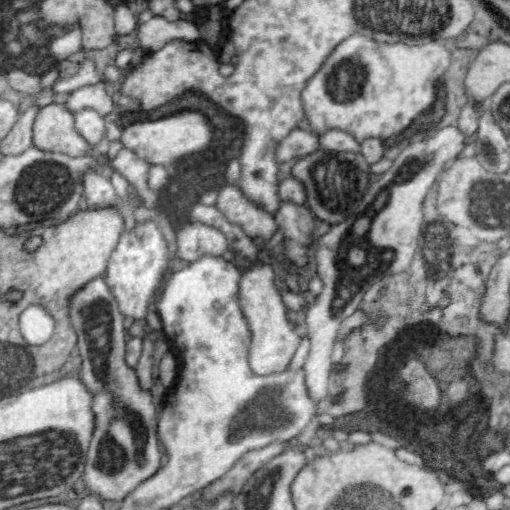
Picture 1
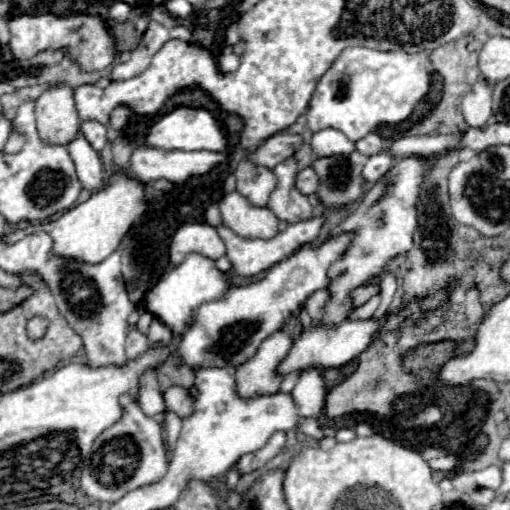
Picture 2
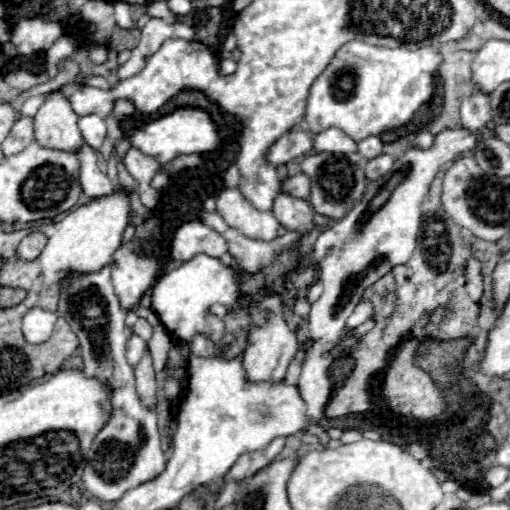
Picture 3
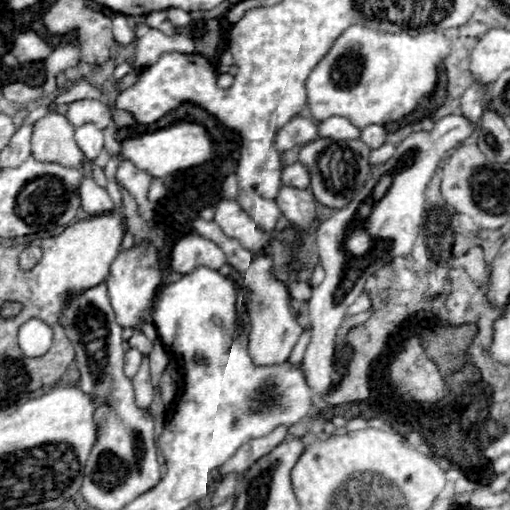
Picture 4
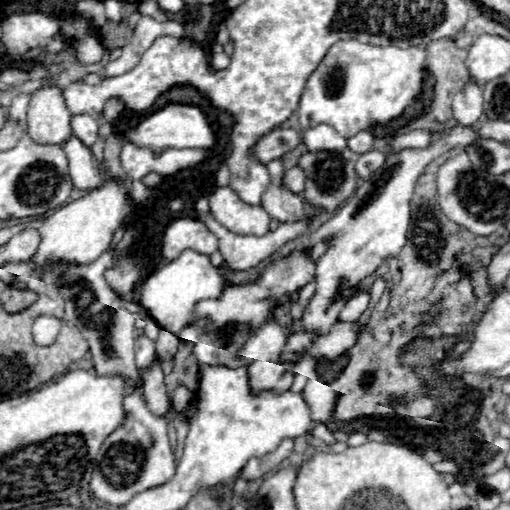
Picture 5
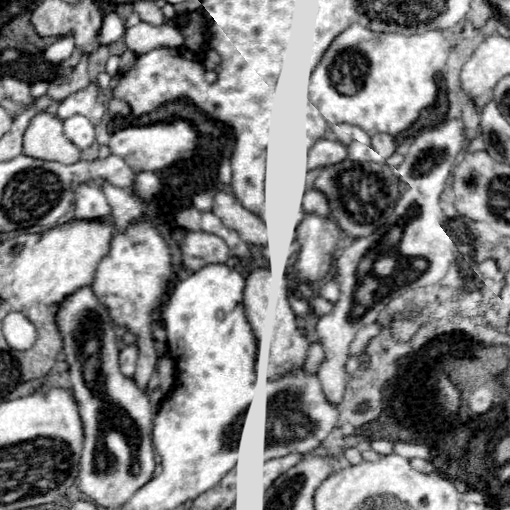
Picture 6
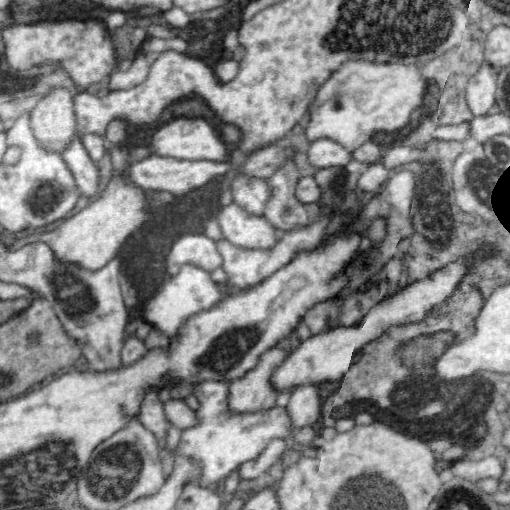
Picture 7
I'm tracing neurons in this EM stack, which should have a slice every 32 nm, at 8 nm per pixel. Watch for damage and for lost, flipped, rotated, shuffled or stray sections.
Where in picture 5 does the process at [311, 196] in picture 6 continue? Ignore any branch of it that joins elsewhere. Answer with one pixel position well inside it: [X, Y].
[295, 180]

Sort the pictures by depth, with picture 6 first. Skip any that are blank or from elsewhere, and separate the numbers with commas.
6, 1, 4, 3, 5, 2, 7

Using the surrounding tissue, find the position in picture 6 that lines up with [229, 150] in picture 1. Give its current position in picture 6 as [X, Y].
[218, 156]

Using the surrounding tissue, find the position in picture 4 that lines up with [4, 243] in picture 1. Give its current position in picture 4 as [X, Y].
[2, 256]

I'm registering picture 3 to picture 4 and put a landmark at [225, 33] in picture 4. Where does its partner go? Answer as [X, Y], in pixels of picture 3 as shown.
[227, 20]

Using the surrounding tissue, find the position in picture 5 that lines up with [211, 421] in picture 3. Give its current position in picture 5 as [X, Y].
[219, 425]

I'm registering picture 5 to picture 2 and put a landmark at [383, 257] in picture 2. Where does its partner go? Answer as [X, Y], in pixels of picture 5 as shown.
[375, 253]

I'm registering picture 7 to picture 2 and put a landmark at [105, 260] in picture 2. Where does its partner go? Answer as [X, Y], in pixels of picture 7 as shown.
[102, 270]

